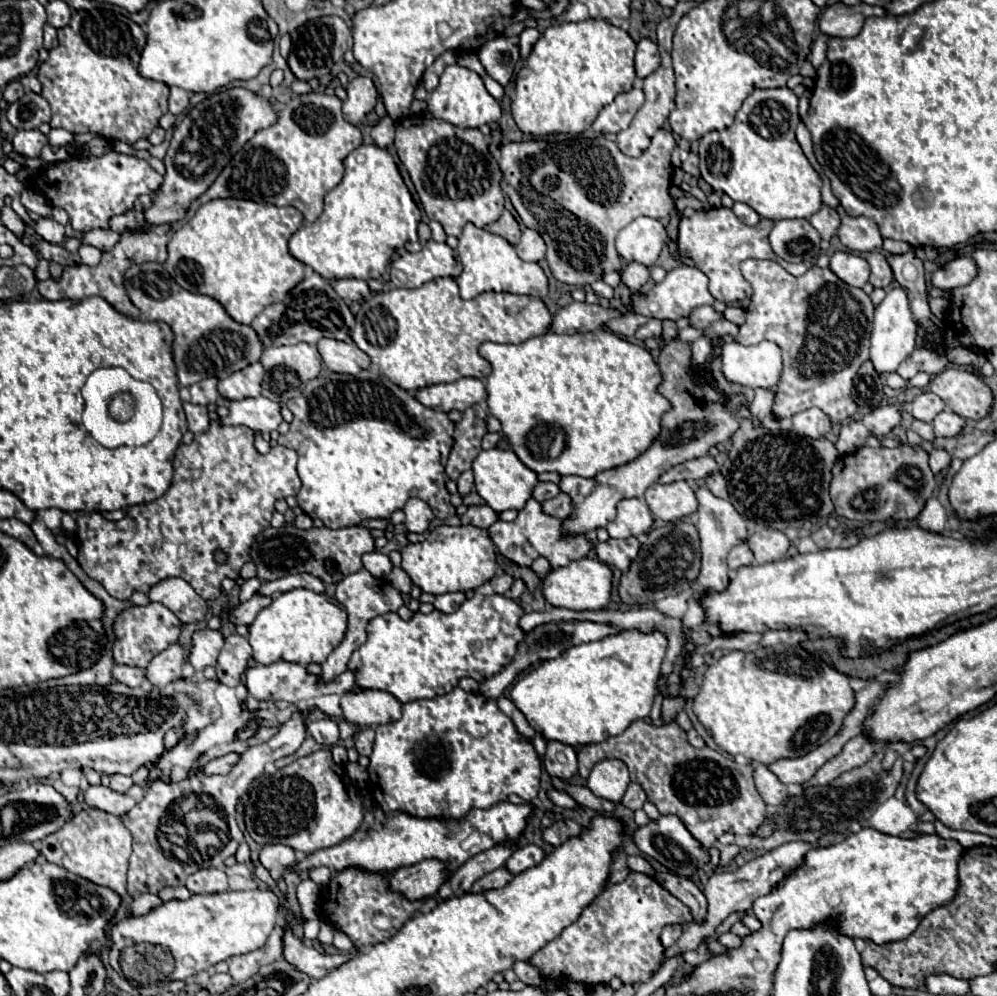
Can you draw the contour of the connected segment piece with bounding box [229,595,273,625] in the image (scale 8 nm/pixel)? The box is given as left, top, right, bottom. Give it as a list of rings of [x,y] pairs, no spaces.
[[[255,595],[255,597],[251,597],[247,603],[241,603],[239,607],[231,609],[229,619],[231,619],[235,625],[251,625],[251,623],[255,621],[257,613],[259,613],[261,609],[269,607],[271,601],[273,601],[271,597],[259,597],[259,595]]]

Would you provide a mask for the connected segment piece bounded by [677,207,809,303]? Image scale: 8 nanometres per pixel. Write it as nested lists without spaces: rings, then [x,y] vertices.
[[[707,209],[697,211],[693,217],[683,217],[679,223],[679,237],[677,237],[677,251],[681,257],[689,257],[697,263],[697,269],[703,269],[709,277],[709,289],[711,295],[719,301],[733,303],[749,299],[753,289],[749,281],[741,275],[739,263],[753,257],[753,259],[771,259],[777,261],[783,269],[787,269],[791,275],[803,275],[809,265],[807,263],[787,263],[781,257],[777,257],[767,241],[767,235],[773,227],[771,219],[761,219],[757,225],[749,227],[737,219],[737,215],[731,209]]]

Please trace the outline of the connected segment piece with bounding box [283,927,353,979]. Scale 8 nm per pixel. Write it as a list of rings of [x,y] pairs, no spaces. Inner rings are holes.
[[[283,927],[283,959],[293,965],[297,971],[305,973],[311,979],[325,977],[331,969],[339,967],[343,961],[351,959],[353,955],[323,955],[313,947],[307,947],[297,939],[291,927]]]

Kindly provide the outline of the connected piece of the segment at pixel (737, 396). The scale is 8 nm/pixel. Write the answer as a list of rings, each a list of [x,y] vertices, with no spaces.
[[[663,321],[663,341],[665,347],[659,355],[659,369],[663,373],[663,385],[659,387],[659,393],[669,399],[671,411],[663,415],[663,431],[653,441],[653,445],[639,455],[635,461],[603,471],[597,477],[583,479],[583,477],[561,477],[559,489],[569,493],[575,503],[575,513],[565,519],[563,529],[569,533],[589,533],[593,529],[605,527],[609,521],[615,519],[617,503],[627,497],[639,497],[643,499],[643,493],[661,473],[671,469],[673,465],[679,465],[689,459],[705,457],[717,443],[731,443],[733,433],[739,427],[739,409],[747,407],[747,399],[743,393],[723,393],[717,389],[711,381],[697,383],[693,377],[705,377],[705,371],[693,371],[691,363],[691,345],[681,341],[677,337],[679,329],[675,321]]]

